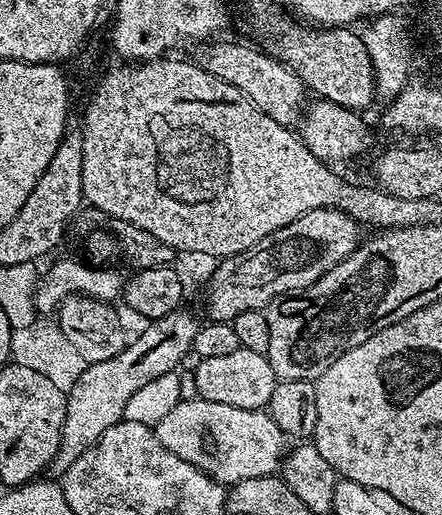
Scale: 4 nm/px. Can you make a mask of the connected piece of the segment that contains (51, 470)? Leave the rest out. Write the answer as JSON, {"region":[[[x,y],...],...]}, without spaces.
{"region":[[[181,307],[170,315],[160,317],[157,321],[148,321],[145,324],[144,334],[137,341],[136,338],[129,340],[128,344],[124,346],[124,350],[118,355],[114,355],[114,359],[102,359],[101,361],[85,364],[82,375],[78,375],[78,383],[74,383],[74,387],[67,390],[66,393],[68,398],[66,419],[62,427],[62,437],[58,443],[58,451],[46,470],[49,478],[63,478],[65,471],[72,466],[74,459],[78,459],[78,455],[82,455],[82,451],[86,451],[92,446],[103,433],[110,431],[110,427],[114,427],[119,421],[125,420],[126,403],[130,403],[130,398],[137,391],[142,391],[142,387],[146,387],[146,383],[158,379],[158,375],[174,373],[180,369],[182,357],[187,352],[192,351],[194,335],[198,335],[201,326],[201,322],[196,321],[195,315],[187,313],[186,309]]]}

